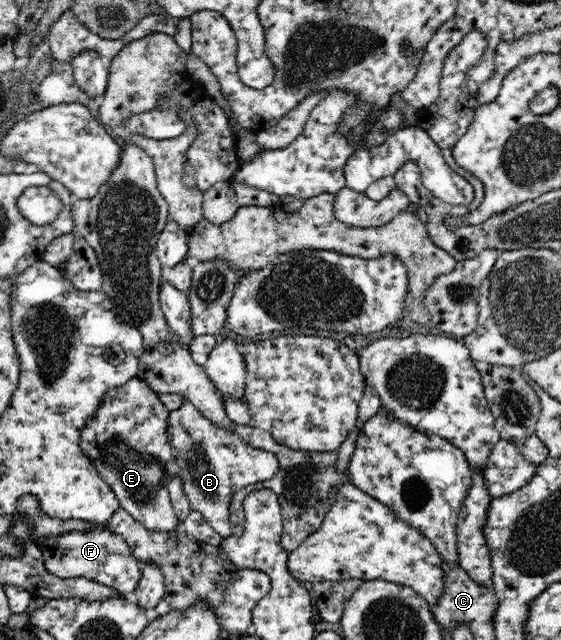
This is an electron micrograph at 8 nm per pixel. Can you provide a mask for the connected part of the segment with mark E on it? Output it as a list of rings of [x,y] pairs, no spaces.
[[[135,377],[119,388],[106,392],[95,416],[83,426],[79,438],[83,453],[89,457],[99,476],[111,487],[120,508],[126,510],[147,530],[155,532],[175,532],[182,529],[181,522],[173,512],[168,491],[168,484],[172,476],[177,473],[169,431],[167,431],[169,414],[169,409],[161,402],[159,395],[147,382]]]

